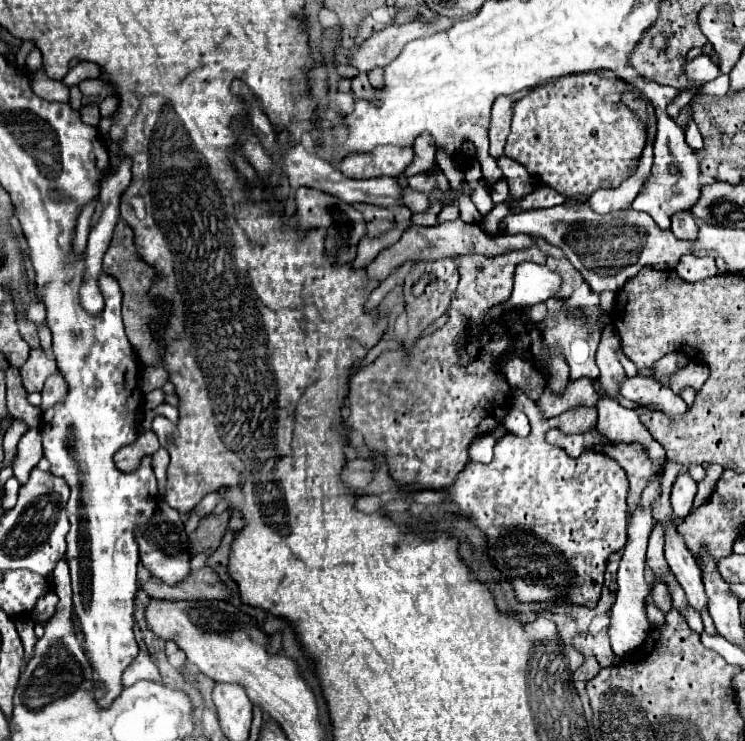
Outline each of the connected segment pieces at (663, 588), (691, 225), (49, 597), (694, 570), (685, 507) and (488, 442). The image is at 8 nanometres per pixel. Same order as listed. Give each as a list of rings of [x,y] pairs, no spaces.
[[[653,581],[651,593],[649,593],[649,601],[653,601],[663,613],[669,613],[673,609],[673,605],[671,605],[671,593],[669,593],[667,583]]]
[[[677,213],[671,217],[671,231],[677,239],[687,239],[687,241],[693,241],[697,235],[699,235],[699,225],[697,221],[693,219],[691,213]]]
[[[49,591],[45,597],[41,597],[37,601],[37,605],[33,609],[33,619],[39,623],[45,623],[47,619],[51,619],[53,613],[57,611],[57,601],[59,601],[59,597],[53,591]]]
[[[669,525],[665,533],[665,559],[669,563],[671,573],[683,587],[691,607],[697,613],[703,613],[707,609],[707,595],[703,589],[701,569],[695,557],[685,549],[685,545],[681,545],[681,537],[677,537],[677,531],[673,525]]]
[[[683,467],[683,471],[677,475],[673,487],[671,487],[671,507],[673,513],[679,517],[685,517],[691,509],[691,503],[697,495],[697,483],[693,481],[693,477],[689,475],[687,467]]]
[[[489,435],[477,437],[477,439],[469,445],[469,461],[489,463],[489,461],[493,459],[493,445],[495,445],[495,439],[491,439]]]

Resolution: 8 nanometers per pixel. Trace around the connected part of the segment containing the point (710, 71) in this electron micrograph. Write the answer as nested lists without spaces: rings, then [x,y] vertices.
[[[711,43],[703,47],[703,55],[696,57],[685,65],[685,75],[691,81],[707,83],[714,80],[719,74],[719,67],[711,60],[709,53],[712,50]]]

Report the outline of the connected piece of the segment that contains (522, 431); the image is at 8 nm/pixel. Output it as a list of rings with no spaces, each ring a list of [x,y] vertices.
[[[515,409],[507,411],[507,415],[505,415],[505,419],[503,419],[503,427],[505,427],[509,433],[521,435],[521,437],[529,435],[529,431],[531,431],[527,415],[521,413],[521,411],[515,411]]]

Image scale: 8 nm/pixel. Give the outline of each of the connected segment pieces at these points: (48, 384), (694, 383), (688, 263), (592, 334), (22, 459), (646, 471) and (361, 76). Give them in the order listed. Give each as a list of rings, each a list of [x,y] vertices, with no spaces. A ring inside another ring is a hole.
[[[61,373],[51,375],[51,377],[45,381],[45,387],[43,387],[41,395],[43,395],[43,401],[41,401],[41,407],[39,407],[41,411],[47,411],[49,407],[61,403],[61,401],[67,397],[67,383],[65,383],[63,375],[61,375]]]
[[[689,363],[681,373],[677,373],[671,389],[673,393],[681,393],[681,389],[685,387],[693,387],[695,391],[699,391],[707,377],[709,377],[709,369],[705,363]]]
[[[685,255],[681,257],[679,265],[675,267],[679,277],[685,281],[701,281],[705,277],[717,275],[715,261],[713,257],[695,257],[695,255]]]
[[[561,309],[549,313],[545,321],[557,321],[557,325],[543,335],[545,349],[555,349],[560,345],[570,366],[570,379],[597,377],[599,369],[595,363],[595,353],[599,347],[599,329],[595,325],[577,321],[575,317],[565,317]]]
[[[31,427],[19,441],[17,445],[17,461],[13,465],[15,477],[19,479],[19,483],[25,483],[29,479],[31,469],[39,463],[39,459],[43,457],[41,451],[41,441],[43,441],[43,433],[39,427]]]
[[[611,443],[607,449],[603,449],[603,453],[617,459],[617,463],[627,471],[627,477],[631,483],[627,505],[629,505],[629,509],[633,509],[633,505],[637,505],[637,501],[639,501],[641,489],[645,489],[645,485],[653,473],[649,459],[645,457],[645,451],[637,443],[633,443],[633,445]]]
[[[357,73],[357,75],[351,79],[351,89],[353,89],[353,95],[355,95],[355,97],[373,99],[373,87],[369,85],[367,73]]]

